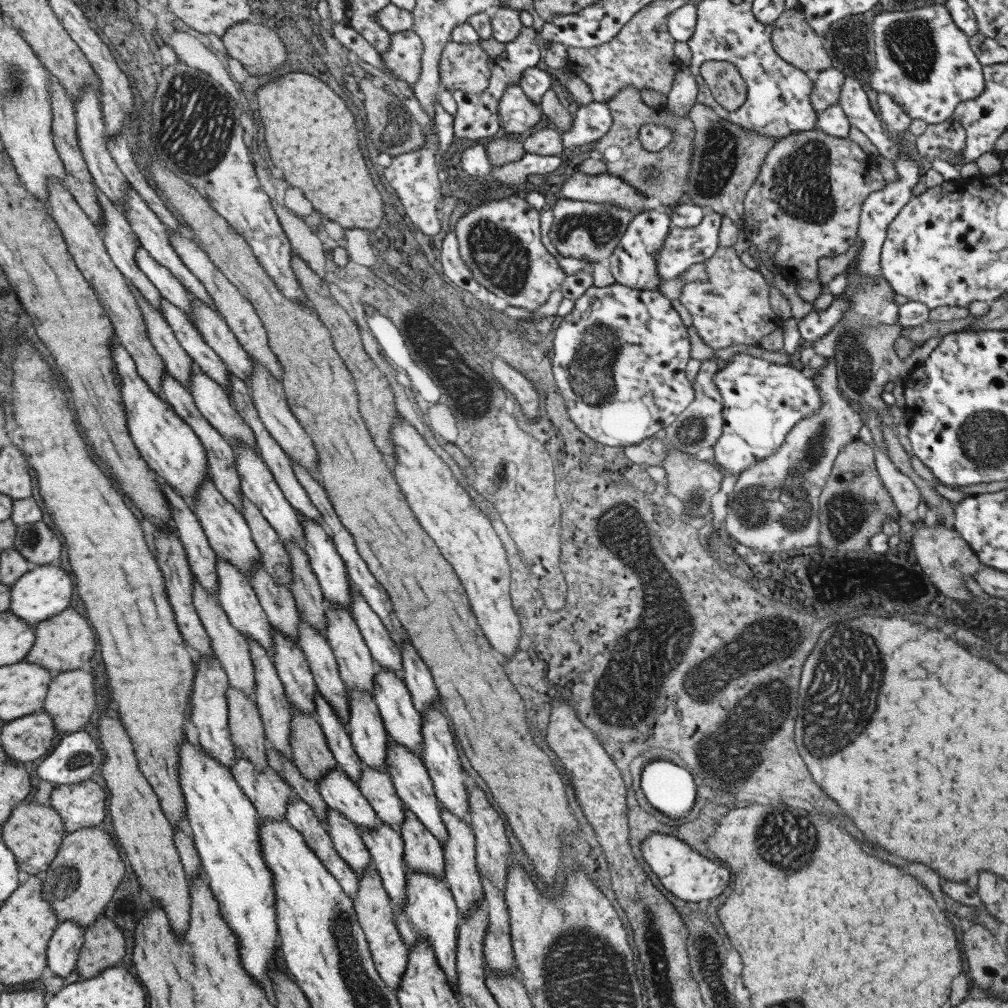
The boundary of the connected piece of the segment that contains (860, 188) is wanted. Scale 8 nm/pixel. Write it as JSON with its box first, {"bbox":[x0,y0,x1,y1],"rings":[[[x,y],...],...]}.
{"bbox":[738,128,887,282],"rings":[[[814,128],[781,138],[766,155],[756,181],[744,197],[738,218],[742,231],[758,251],[766,251],[771,240],[778,242],[774,260],[785,277],[796,282],[818,281],[819,258],[835,257],[857,243],[859,218],[866,197],[884,190],[887,184],[873,158],[866,154],[849,137],[830,136]]]}

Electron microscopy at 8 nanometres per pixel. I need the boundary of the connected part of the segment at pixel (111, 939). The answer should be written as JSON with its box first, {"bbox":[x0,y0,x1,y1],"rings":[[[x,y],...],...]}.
{"bbox":[75,917,126,978],"rings":[[[108,917],[95,920],[85,930],[85,941],[75,970],[81,978],[96,976],[108,967],[121,965],[126,954],[124,934]]]}

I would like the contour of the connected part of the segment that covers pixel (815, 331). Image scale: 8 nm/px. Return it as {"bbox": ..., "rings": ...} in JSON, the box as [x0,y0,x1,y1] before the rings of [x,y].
{"bbox":[797,297,851,344],"rings":[[[838,297],[831,302],[831,305],[824,310],[813,309],[802,320],[797,320],[798,331],[804,344],[810,344],[822,338],[829,331],[834,329],[834,325],[840,321],[849,310],[851,302],[844,297]]]}

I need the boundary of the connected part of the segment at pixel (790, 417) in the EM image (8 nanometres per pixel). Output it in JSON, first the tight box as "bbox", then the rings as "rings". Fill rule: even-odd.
{"bbox":[712,353,821,474],"rings":[[[739,353],[734,355],[713,376],[713,383],[722,397],[723,427],[721,435],[712,447],[714,462],[719,468],[726,468],[731,474],[740,474],[757,462],[772,456],[784,444],[787,434],[797,422],[813,416],[821,409],[821,394],[816,383],[807,372],[793,364],[784,365],[768,362],[761,357]]]}

